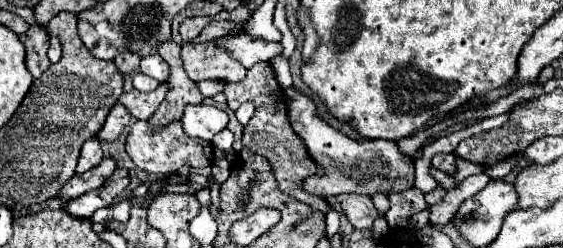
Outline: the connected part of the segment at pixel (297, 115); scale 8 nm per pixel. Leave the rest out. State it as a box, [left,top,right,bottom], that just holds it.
[284,87,414,197]

